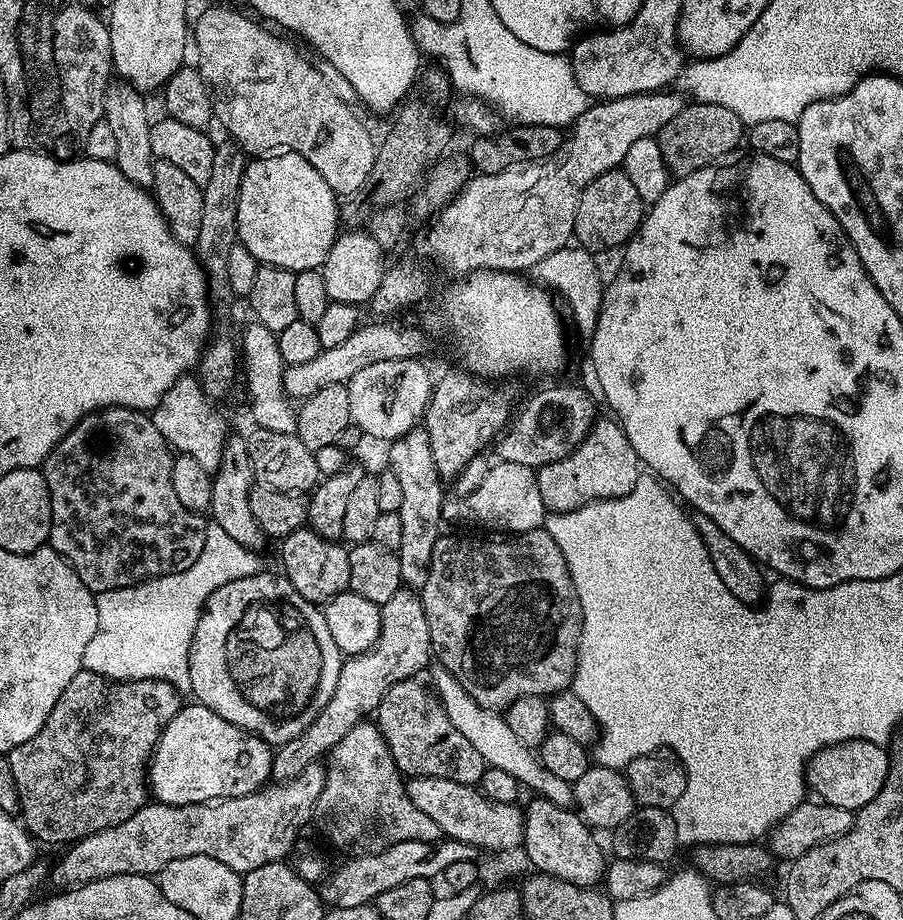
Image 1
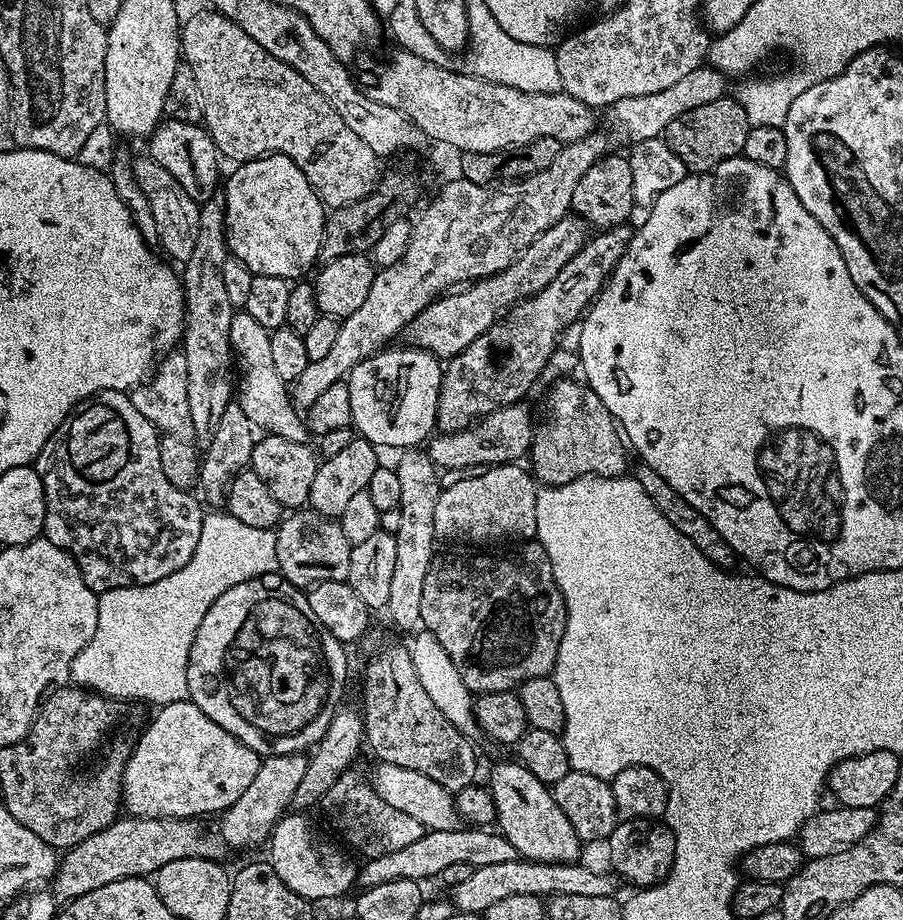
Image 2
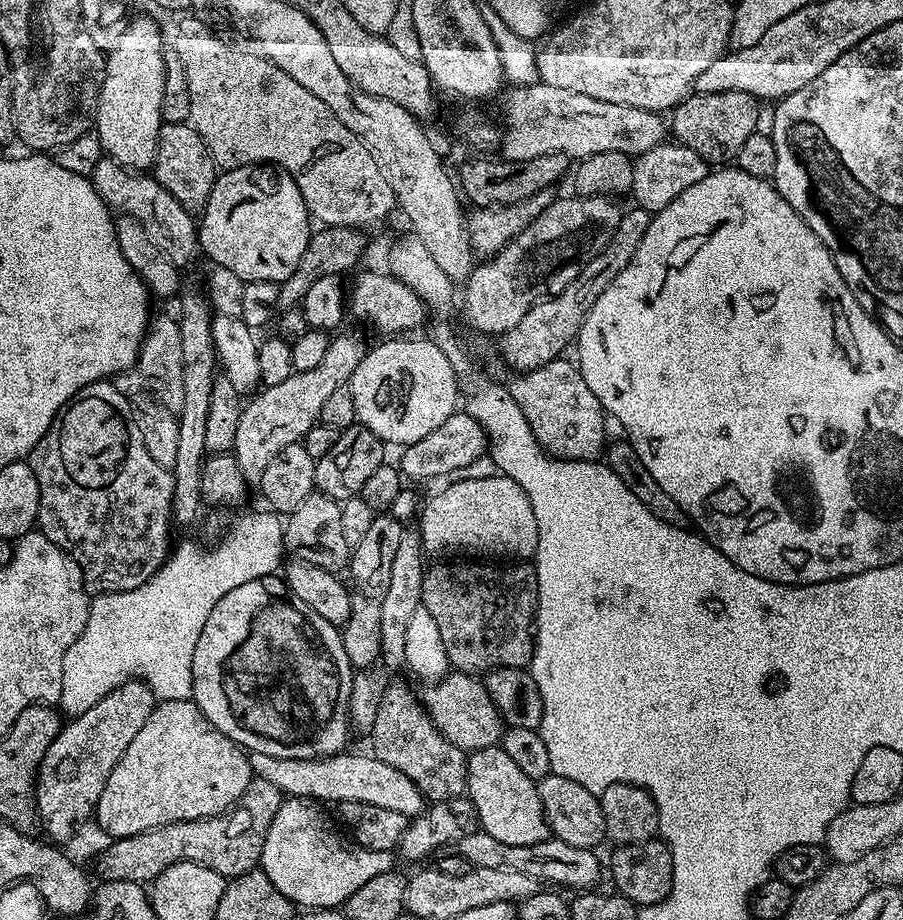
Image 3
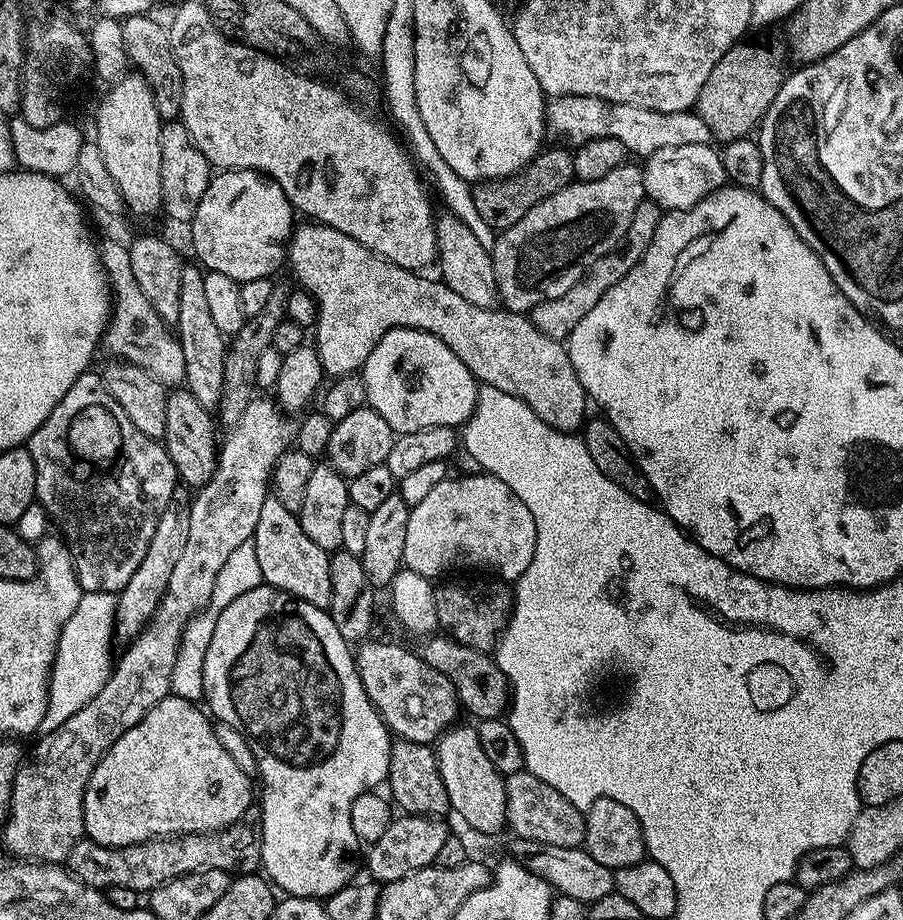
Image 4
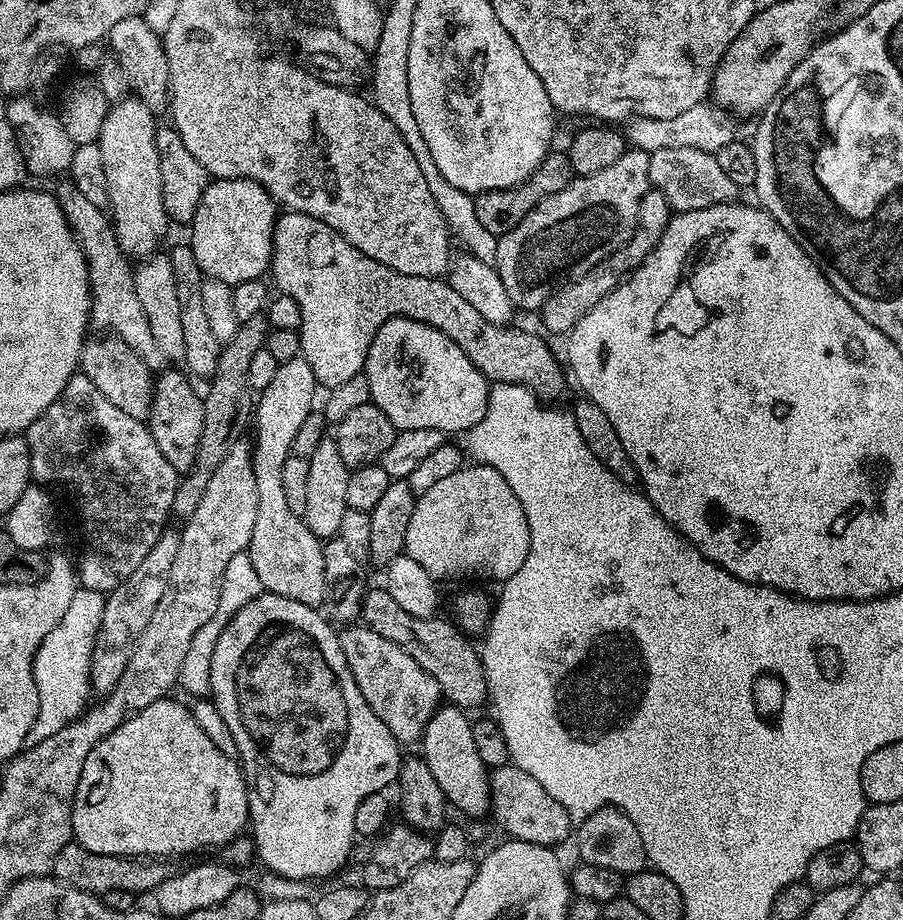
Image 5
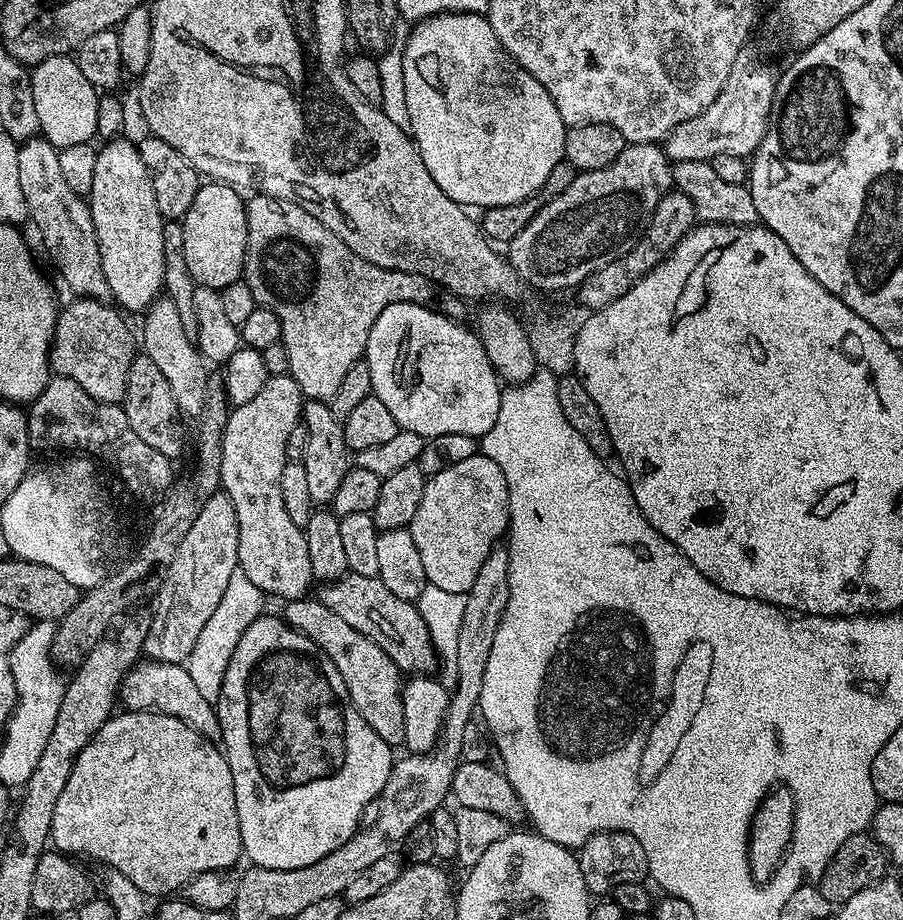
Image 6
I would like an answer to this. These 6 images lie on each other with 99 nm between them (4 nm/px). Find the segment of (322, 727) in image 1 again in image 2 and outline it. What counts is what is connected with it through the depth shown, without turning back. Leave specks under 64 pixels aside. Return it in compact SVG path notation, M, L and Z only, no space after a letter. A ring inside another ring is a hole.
M303 752L263 757L258 774L254 774L250 786L246 786L242 798L225 808L219 817L218 834L224 839L225 845L229 849L256 848L261 843L261 847L271 837L272 827L293 807L298 782L302 782L302 774L306 774L307 769L308 756Z

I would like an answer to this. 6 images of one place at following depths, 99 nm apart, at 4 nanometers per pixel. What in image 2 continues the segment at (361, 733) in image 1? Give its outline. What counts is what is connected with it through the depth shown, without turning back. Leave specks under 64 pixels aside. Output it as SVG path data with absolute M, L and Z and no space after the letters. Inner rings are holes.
M349 770L340 776L322 801L322 809L329 822L340 831L341 838L345 840L343 843L353 853L361 852L364 858L394 854L394 850L403 850L410 846L410 842L418 842L418 838L424 836L426 829L421 822L383 801L365 777L363 780L354 773Z

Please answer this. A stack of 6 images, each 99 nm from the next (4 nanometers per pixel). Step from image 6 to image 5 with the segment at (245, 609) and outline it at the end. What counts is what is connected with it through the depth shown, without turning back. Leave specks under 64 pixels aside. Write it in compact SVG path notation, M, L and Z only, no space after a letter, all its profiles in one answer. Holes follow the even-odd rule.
M239 552L234 558L230 558L230 564L222 578L216 613L194 634L194 642L190 644L190 650L187 651L186 658L182 662L178 684L181 689L184 687L186 691L190 692L191 697L204 698L211 693L210 664L214 658L215 647L218 646L220 635L226 630L226 626L234 616L254 598L258 598L263 591L264 587L258 578L258 570L254 570L254 562L250 562L247 553Z

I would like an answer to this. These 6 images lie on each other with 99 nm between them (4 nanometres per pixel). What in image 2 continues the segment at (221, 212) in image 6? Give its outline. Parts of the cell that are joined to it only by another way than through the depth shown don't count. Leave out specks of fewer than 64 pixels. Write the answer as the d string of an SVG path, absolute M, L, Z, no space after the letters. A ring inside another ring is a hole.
M277 152L266 156L260 156L257 160L246 160L235 165L232 173L227 173L222 184L222 193L225 200L225 242L228 244L228 251L231 259L245 264L253 276L269 276L270 278L282 278L289 282L296 282L301 279L304 268L320 260L320 247L322 246L322 234L324 233L324 222L326 219L326 205L318 198L314 186L306 182L306 174L298 170L298 166L290 158L286 158Z

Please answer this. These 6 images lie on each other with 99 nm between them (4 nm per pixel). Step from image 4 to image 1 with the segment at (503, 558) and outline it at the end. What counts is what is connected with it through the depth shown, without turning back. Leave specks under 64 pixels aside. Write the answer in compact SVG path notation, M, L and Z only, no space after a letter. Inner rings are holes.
M500 460L476 484L476 489L464 500L468 516L476 524L496 528L500 534L515 534L541 527L546 520L542 493L538 490L536 469L518 466L518 462Z

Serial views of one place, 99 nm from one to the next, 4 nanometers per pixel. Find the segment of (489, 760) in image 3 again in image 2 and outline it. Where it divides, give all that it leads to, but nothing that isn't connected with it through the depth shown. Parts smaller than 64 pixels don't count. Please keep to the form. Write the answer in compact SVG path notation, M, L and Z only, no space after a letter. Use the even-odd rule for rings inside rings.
M518 762L496 764L486 780L496 807L495 827L509 840L525 860L541 860L547 864L570 864L581 859L582 842L570 826L570 818L562 814L562 806L554 802L549 785L538 782L526 766Z

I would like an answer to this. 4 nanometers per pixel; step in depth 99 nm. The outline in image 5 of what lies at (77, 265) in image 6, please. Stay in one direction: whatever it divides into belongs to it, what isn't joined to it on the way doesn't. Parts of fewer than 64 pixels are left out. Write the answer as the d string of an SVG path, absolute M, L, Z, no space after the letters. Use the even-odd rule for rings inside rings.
M64 182L58 195L58 203L68 222L72 235L76 239L84 260L91 263L92 280L88 283L90 300L104 311L106 319L112 323L111 331L136 349L141 356L148 358L156 352L156 343L150 334L150 322L146 322L146 314L142 310L142 302L138 302L136 282L133 269L128 269L129 259L121 251L116 242L116 232L112 229L112 221L104 208L94 206L94 202L86 202L82 194L70 182Z

